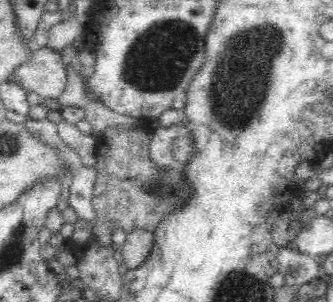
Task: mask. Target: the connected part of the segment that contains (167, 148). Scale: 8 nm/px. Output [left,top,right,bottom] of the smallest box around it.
[150,116,184,169]

